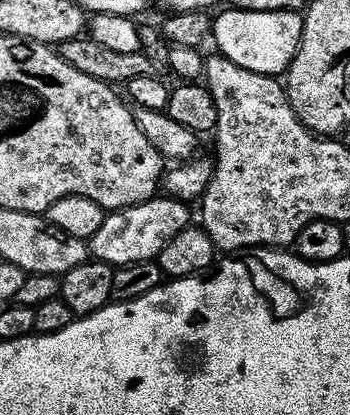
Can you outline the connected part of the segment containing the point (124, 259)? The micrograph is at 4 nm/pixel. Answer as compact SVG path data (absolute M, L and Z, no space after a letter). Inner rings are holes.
M154 196L122 210L110 210L103 225L95 231L95 236L87 239L88 253L114 268L136 262L152 262L163 248L167 248L168 242L175 240L175 236L190 225L189 210L185 206L188 205L180 198Z

